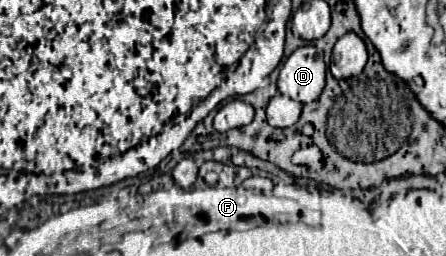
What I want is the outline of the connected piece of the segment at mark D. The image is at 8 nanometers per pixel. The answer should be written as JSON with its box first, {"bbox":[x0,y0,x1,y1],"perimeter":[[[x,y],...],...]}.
{"bbox":[277,44,327,102],"perimeter":[[[315,44],[297,48],[285,62],[277,80],[281,94],[297,102],[313,102],[321,96],[325,88],[327,66],[323,60],[323,50]]]}

